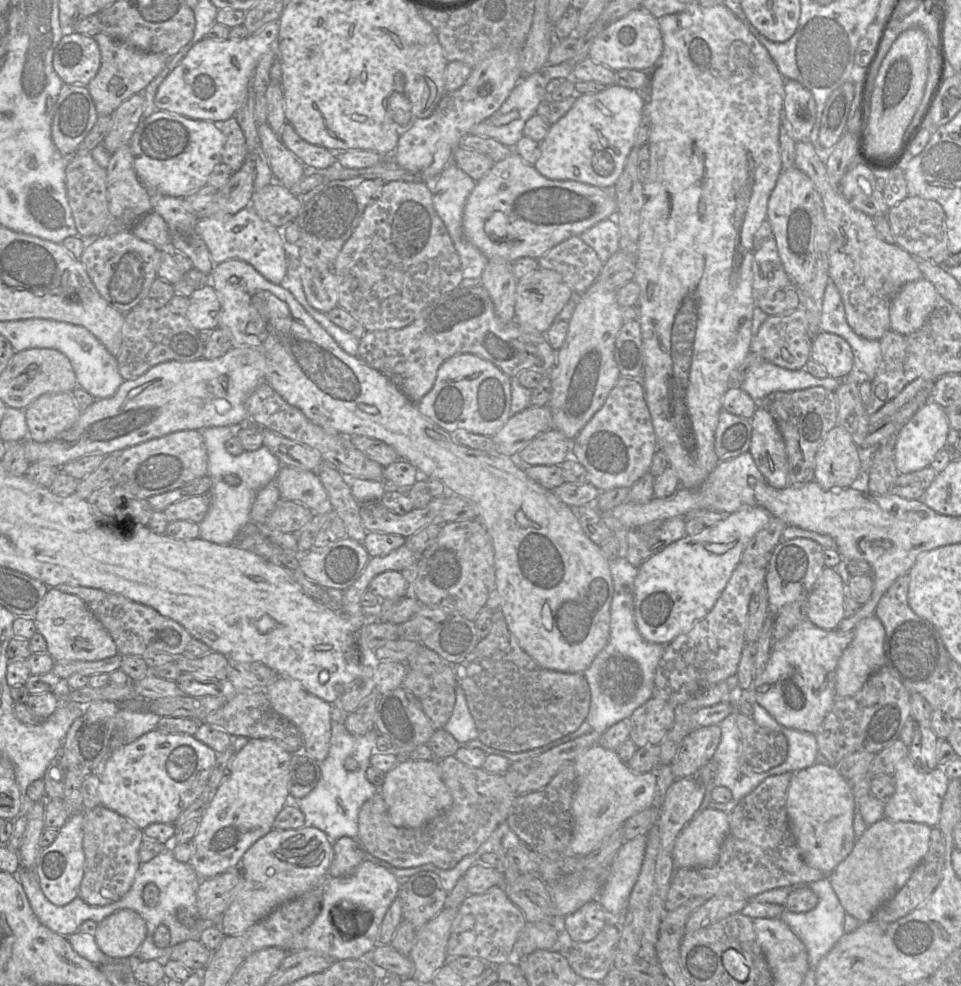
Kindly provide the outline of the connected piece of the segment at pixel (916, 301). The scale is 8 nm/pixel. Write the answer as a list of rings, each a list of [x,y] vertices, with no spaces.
[[[922,278],[906,283],[890,306],[890,330],[903,335],[919,330],[941,296],[934,285]]]

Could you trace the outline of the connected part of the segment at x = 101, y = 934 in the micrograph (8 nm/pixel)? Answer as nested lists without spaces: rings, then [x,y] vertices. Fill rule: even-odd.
[[[130,909],[119,910],[99,922],[94,934],[104,954],[123,959],[135,955],[146,936],[145,920]]]

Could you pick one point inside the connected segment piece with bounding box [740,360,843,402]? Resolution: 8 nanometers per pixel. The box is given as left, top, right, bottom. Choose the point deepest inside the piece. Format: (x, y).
(764, 377)

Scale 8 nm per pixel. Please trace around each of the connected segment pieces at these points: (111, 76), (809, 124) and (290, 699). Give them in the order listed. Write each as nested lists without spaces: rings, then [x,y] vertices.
[[[102,31],[93,37],[100,49],[101,65],[96,76],[87,84],[87,88],[99,116],[111,115],[123,101],[142,91],[172,57],[162,53],[143,52]]]
[[[785,79],[784,110],[791,124],[792,139],[810,142],[809,136],[815,123],[816,105],[812,93],[800,82]]]
[[[279,676],[265,691],[273,709],[297,727],[307,754],[317,762],[326,759],[331,739],[330,704],[307,692],[299,681],[287,677]]]

